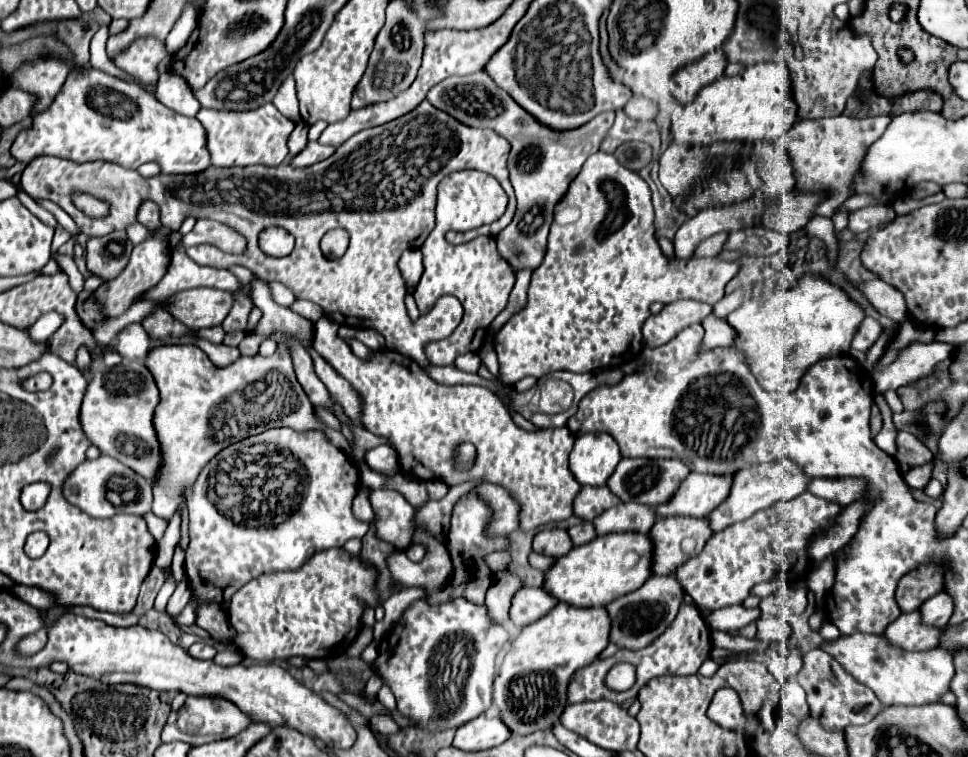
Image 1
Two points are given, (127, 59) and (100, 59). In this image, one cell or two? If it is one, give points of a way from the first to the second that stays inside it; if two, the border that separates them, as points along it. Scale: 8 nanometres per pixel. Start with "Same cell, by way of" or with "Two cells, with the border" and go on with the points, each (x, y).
Two cells, with the border (110, 57), (112, 62), (123, 73), (136, 78), (144, 86), (157, 85)

